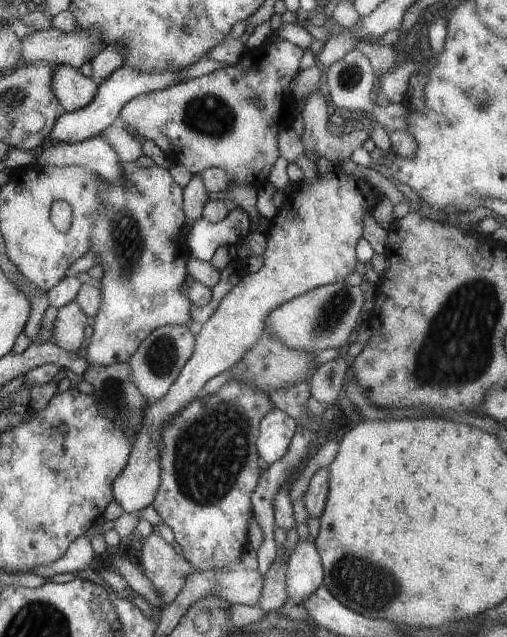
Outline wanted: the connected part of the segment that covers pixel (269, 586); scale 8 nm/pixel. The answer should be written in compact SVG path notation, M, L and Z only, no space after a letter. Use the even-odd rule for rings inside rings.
M289 555L275 558L267 572L263 574L263 590L257 605L265 613L270 610L277 610L287 603L285 572L287 570L287 562Z

